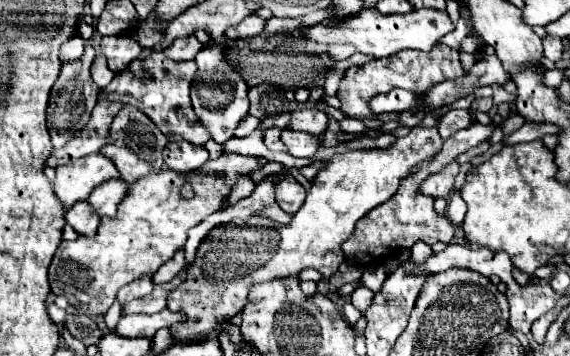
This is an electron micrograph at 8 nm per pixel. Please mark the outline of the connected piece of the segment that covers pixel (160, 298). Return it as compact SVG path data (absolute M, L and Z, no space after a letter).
M185 268L167 284L157 284L155 290L145 296L145 298L137 298L133 302L127 302L123 308L121 308L121 316L127 316L127 314L137 314L137 312L161 312L165 308L165 296L171 288L175 288L175 284L179 280L183 280L183 272Z

